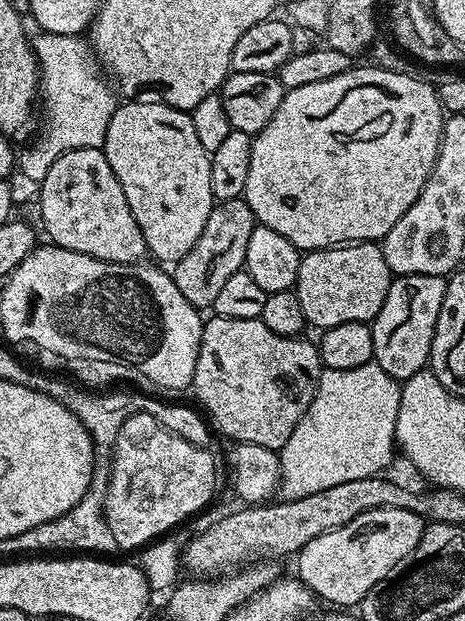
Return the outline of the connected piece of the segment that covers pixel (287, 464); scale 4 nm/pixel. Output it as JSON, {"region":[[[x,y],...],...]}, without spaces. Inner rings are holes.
{"region":[[[376,362],[356,365],[356,369],[323,370],[318,379],[318,388],[312,397],[312,405],[300,417],[296,429],[292,429],[292,437],[284,441],[278,452],[280,461],[280,495],[282,499],[299,499],[312,497],[312,493],[320,493],[323,489],[332,489],[332,485],[341,485],[343,481],[360,481],[381,476],[382,471],[396,455],[396,417],[400,410],[402,383],[388,377],[384,369]]]}

